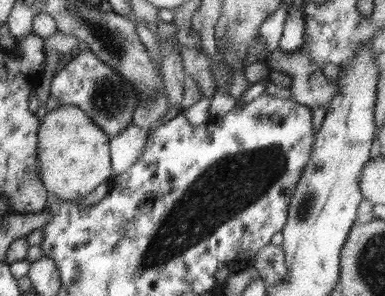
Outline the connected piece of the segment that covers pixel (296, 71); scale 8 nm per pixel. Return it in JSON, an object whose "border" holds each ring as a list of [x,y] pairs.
{"border":[[[274,50],[268,56],[266,65],[270,70],[291,77],[291,98],[308,108],[321,106],[326,109],[338,91],[334,83],[324,76],[323,70],[315,66],[302,51]]]}

